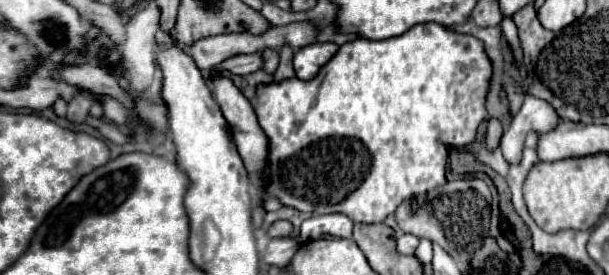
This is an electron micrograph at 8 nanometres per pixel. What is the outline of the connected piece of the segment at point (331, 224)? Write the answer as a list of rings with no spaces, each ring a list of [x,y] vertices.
[[[330,213],[330,215],[314,215],[302,223],[302,231],[298,241],[312,241],[320,239],[322,235],[332,235],[332,237],[342,237],[348,239],[352,237],[352,219],[346,217],[344,213]]]

